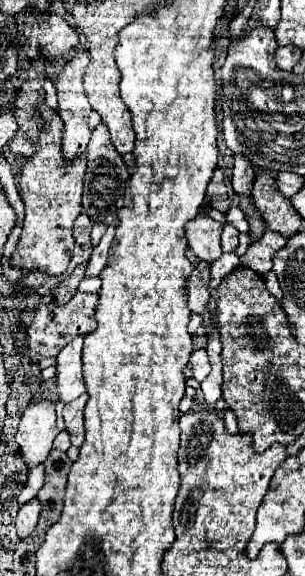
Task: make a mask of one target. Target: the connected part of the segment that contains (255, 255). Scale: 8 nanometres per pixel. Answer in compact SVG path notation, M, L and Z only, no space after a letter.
M267 229L265 235L263 235L263 239L257 241L257 243L253 243L253 245L249 247L249 251L241 257L241 263L247 265L247 267L253 269L253 271L265 275L265 273L271 271L271 259L273 259L273 255L275 255L279 249L283 249L285 243L287 243L285 237L281 237L281 235L277 235L275 231L269 231L269 229Z

